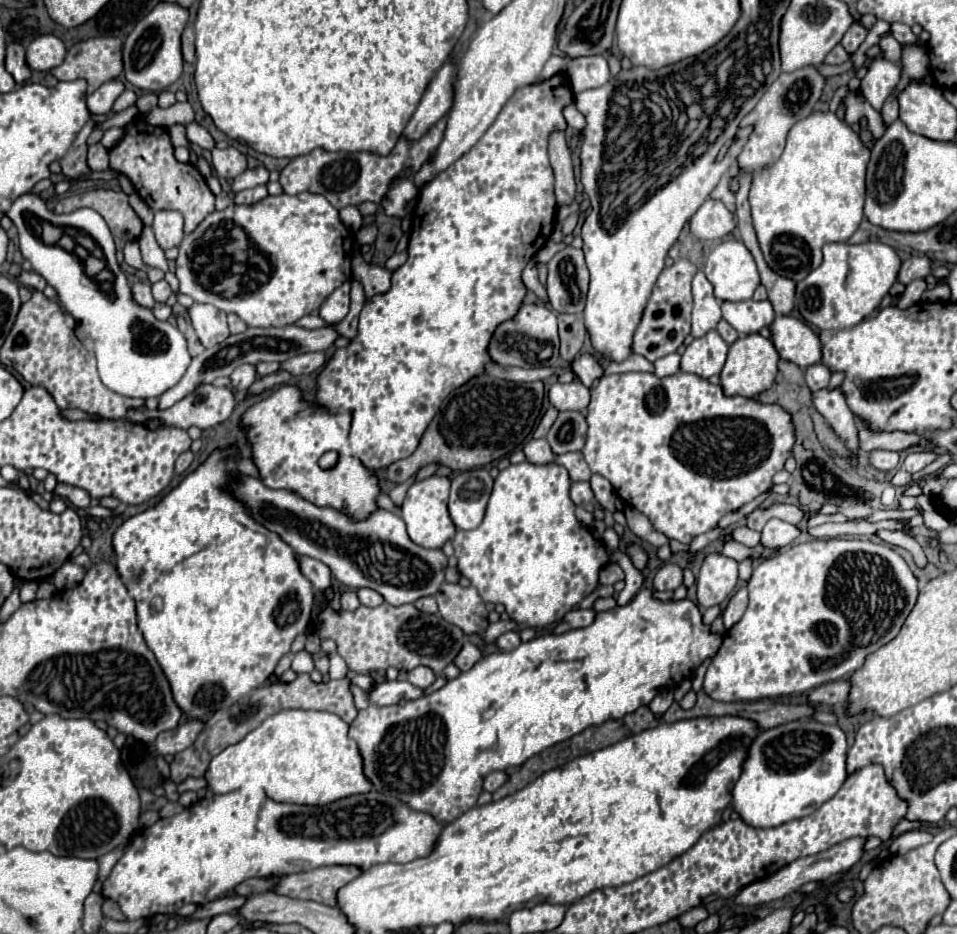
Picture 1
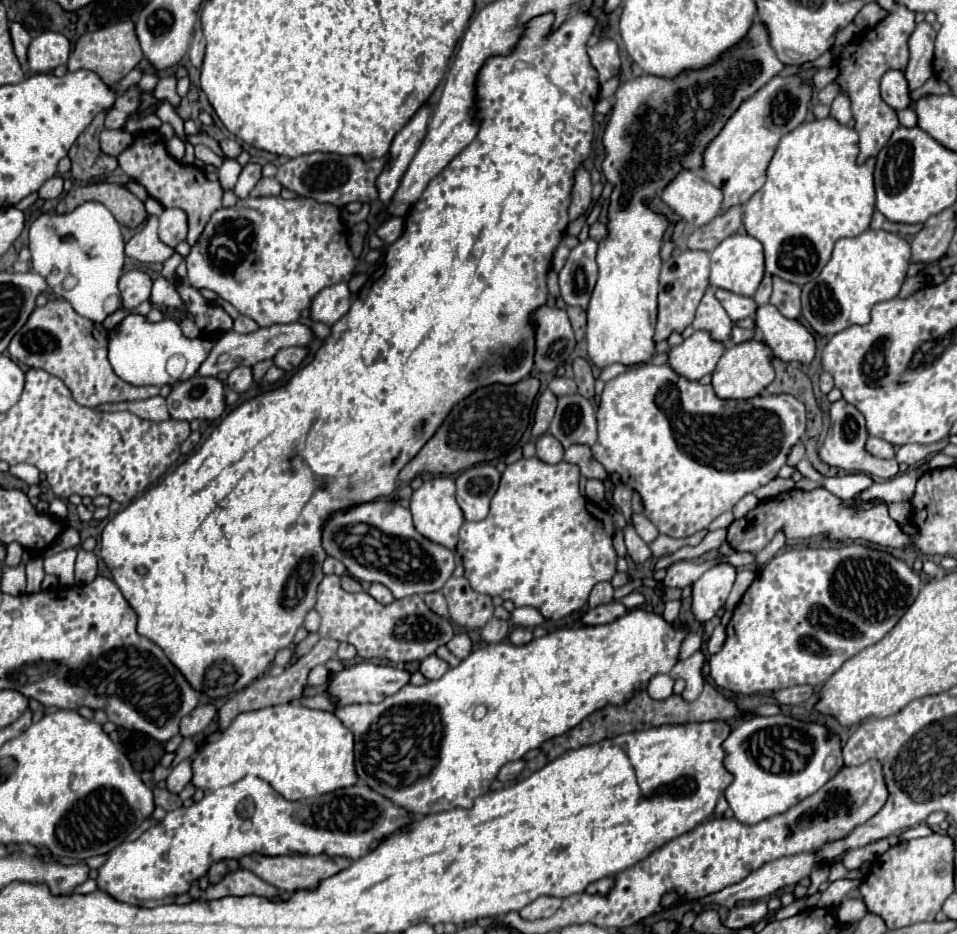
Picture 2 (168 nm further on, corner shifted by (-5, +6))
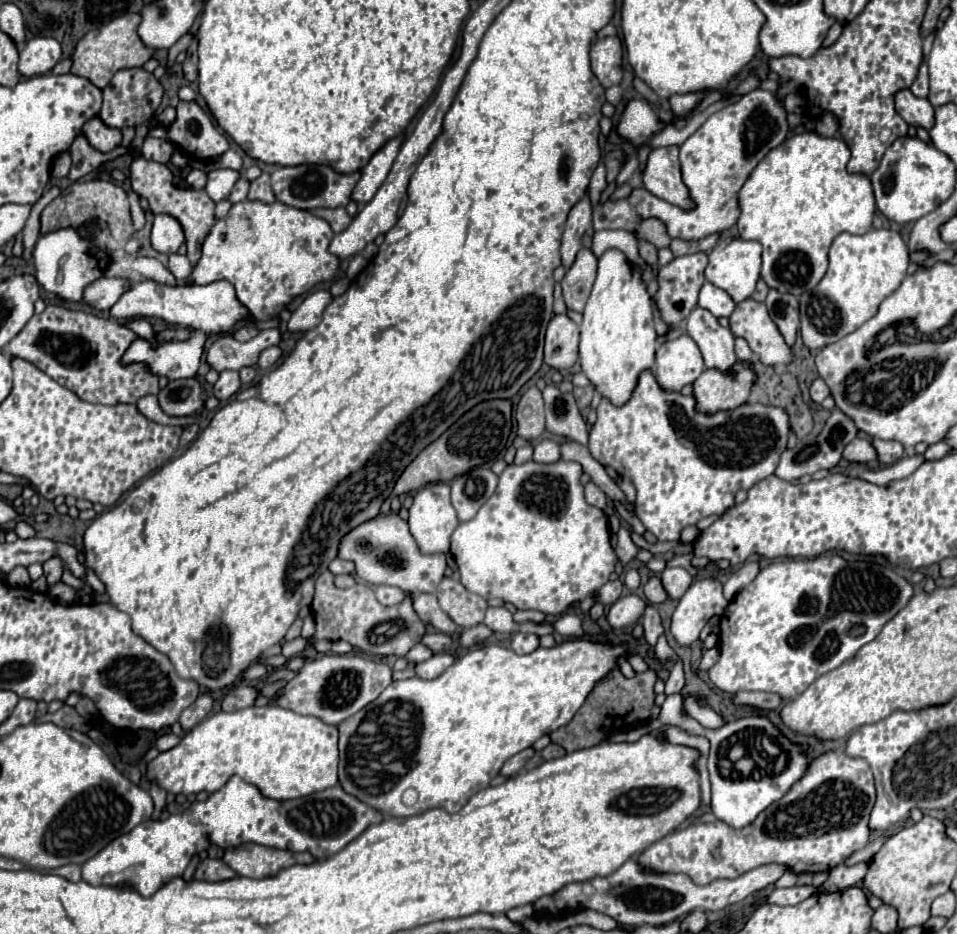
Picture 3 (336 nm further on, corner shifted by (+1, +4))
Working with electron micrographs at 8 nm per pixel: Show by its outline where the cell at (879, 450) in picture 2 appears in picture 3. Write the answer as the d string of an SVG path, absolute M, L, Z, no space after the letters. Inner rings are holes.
M853 439L845 451L843 451L843 459L851 461L851 463L867 463L867 461L873 461L877 459L877 451L873 449L871 441L869 439Z

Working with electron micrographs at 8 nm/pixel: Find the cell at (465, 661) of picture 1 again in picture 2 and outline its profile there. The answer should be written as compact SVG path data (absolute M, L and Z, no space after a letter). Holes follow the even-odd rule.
M459 633L455 635L449 643L447 643L447 649L459 657L459 659L465 659L469 653L471 653L471 639L465 635L465 633Z

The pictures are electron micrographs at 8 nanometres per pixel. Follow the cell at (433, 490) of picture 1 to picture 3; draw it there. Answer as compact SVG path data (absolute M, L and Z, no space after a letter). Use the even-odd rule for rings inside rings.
M431 483L417 491L417 495L413 497L413 505L409 507L409 529L423 553L447 553L451 533L455 531L457 525L459 525L459 515L455 513L449 501L447 483Z

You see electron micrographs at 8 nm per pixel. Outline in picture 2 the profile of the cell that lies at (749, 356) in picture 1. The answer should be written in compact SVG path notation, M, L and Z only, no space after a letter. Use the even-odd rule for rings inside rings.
M757 339L739 345L729 345L721 355L715 371L711 373L711 385L715 389L715 395L719 399L735 399L735 401L759 395L775 379L771 357L773 357L771 351L767 351L767 347L763 347L763 341Z

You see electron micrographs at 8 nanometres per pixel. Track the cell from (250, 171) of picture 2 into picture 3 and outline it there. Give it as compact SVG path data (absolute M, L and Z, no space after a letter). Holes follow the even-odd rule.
M241 177L235 185L233 185L233 191L229 195L229 201L231 203L239 203L243 199L247 199L247 191L249 191L249 181L245 177Z

